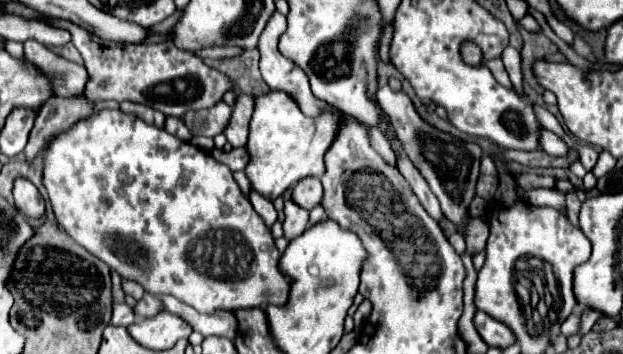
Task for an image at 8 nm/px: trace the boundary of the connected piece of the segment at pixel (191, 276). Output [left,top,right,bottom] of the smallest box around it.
[44,110,290,312]

